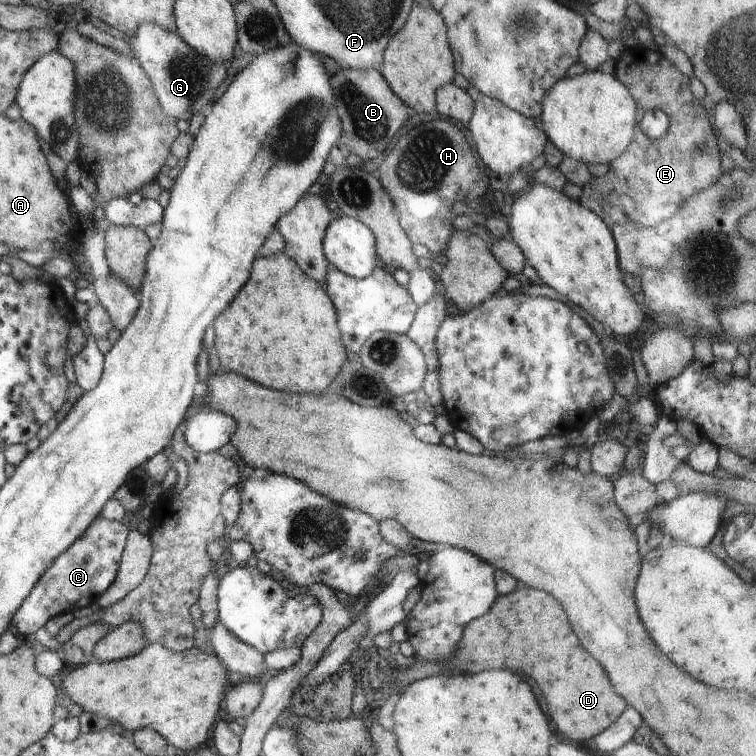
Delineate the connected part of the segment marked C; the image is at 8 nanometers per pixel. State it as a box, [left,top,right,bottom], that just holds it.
[11,514,129,639]

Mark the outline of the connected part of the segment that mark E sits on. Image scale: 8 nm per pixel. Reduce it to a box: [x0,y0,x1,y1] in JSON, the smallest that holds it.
[578,46,722,227]

